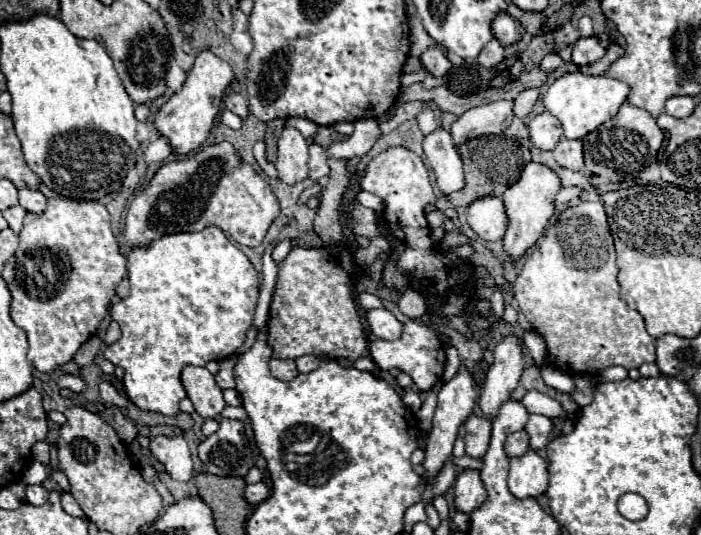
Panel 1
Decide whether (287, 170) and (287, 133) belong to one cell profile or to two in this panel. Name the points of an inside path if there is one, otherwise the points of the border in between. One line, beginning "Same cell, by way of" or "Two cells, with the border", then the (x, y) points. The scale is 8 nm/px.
Same cell, by way of (287, 152)

